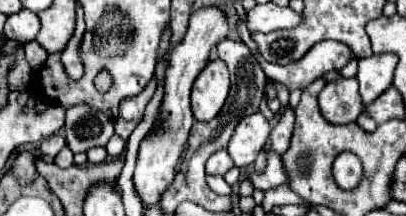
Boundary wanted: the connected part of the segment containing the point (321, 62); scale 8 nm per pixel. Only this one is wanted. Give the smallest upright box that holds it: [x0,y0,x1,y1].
[250,41,356,91]

